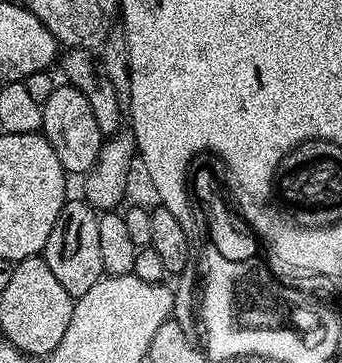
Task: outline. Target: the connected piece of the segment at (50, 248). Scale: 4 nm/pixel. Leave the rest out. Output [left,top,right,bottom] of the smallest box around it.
[43,199,105,298]

